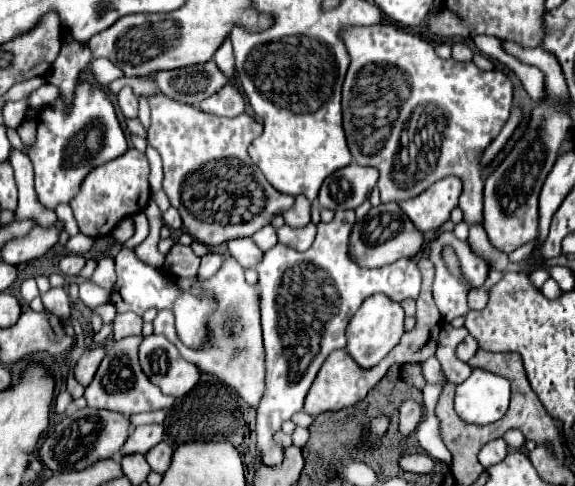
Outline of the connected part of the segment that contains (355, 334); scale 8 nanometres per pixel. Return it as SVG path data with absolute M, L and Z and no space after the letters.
M377 293L369 297L361 309L349 321L349 337L347 337L347 353L365 369L377 365L403 337L405 333L405 311L401 303L391 301L387 295Z

